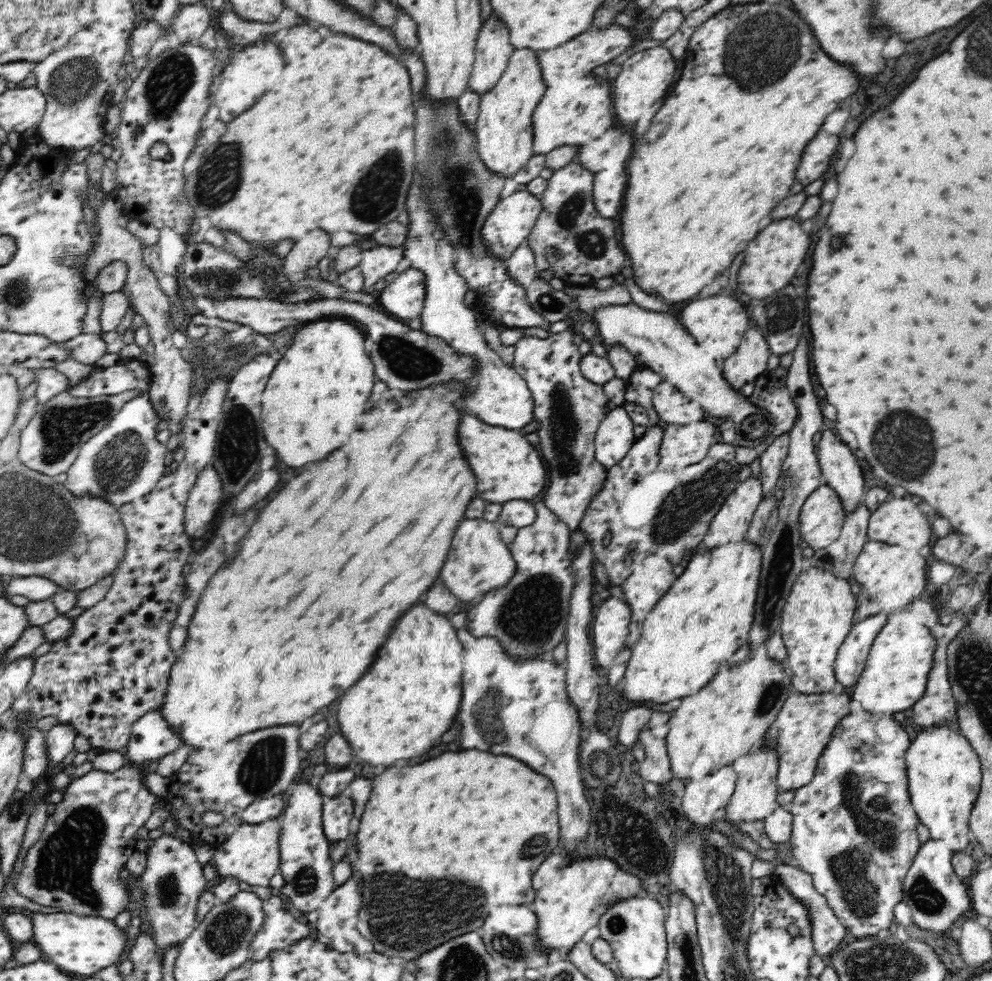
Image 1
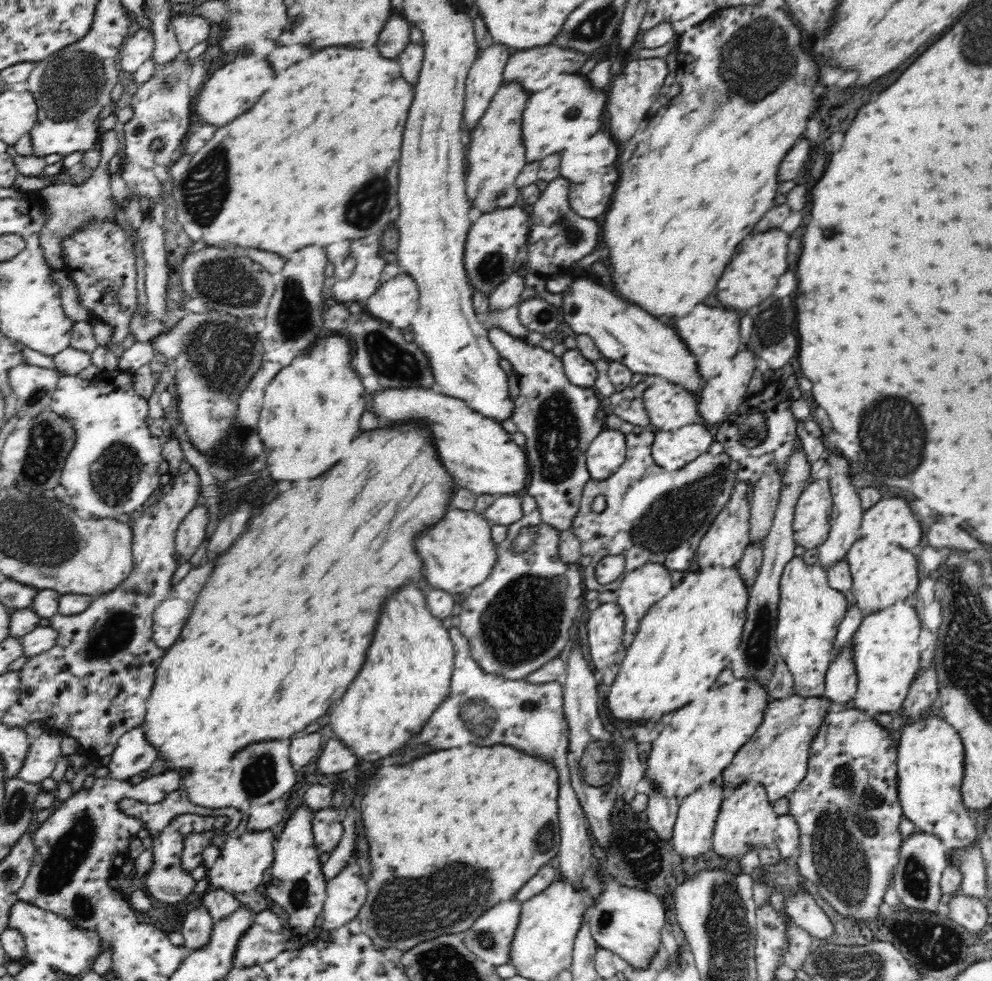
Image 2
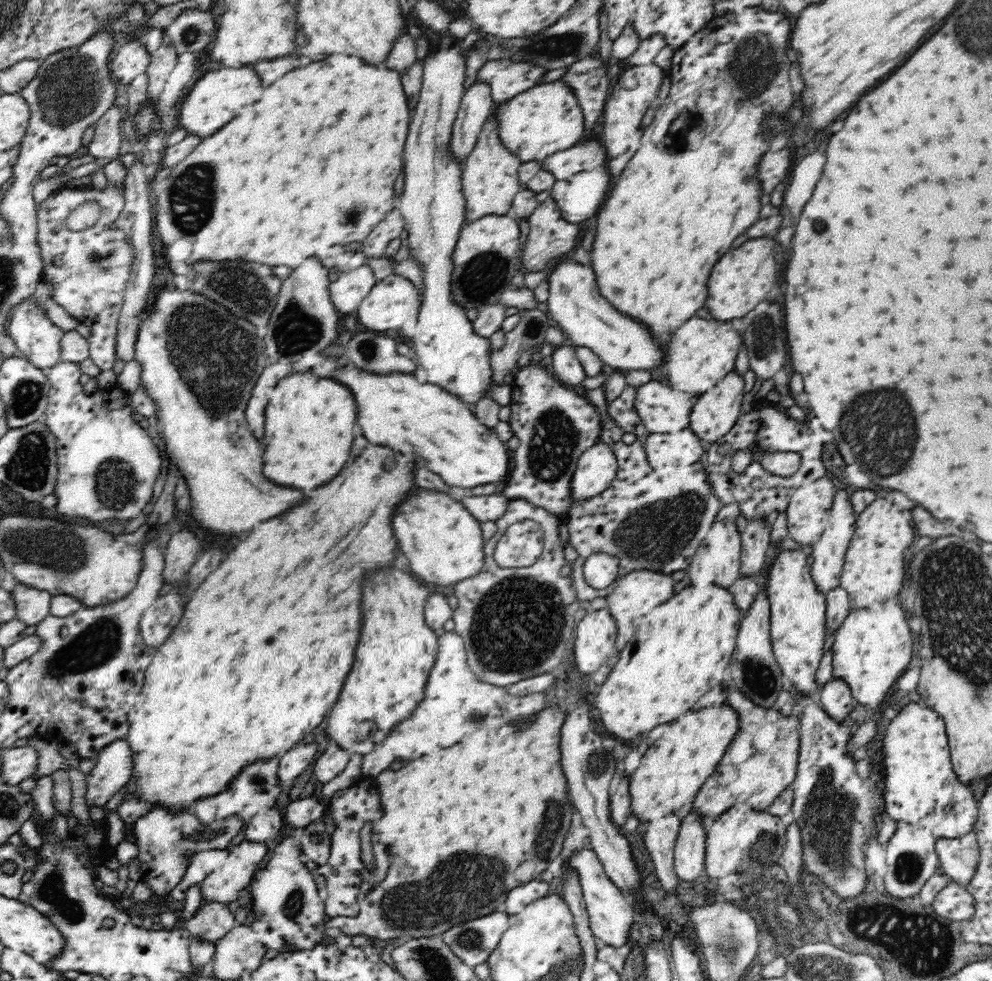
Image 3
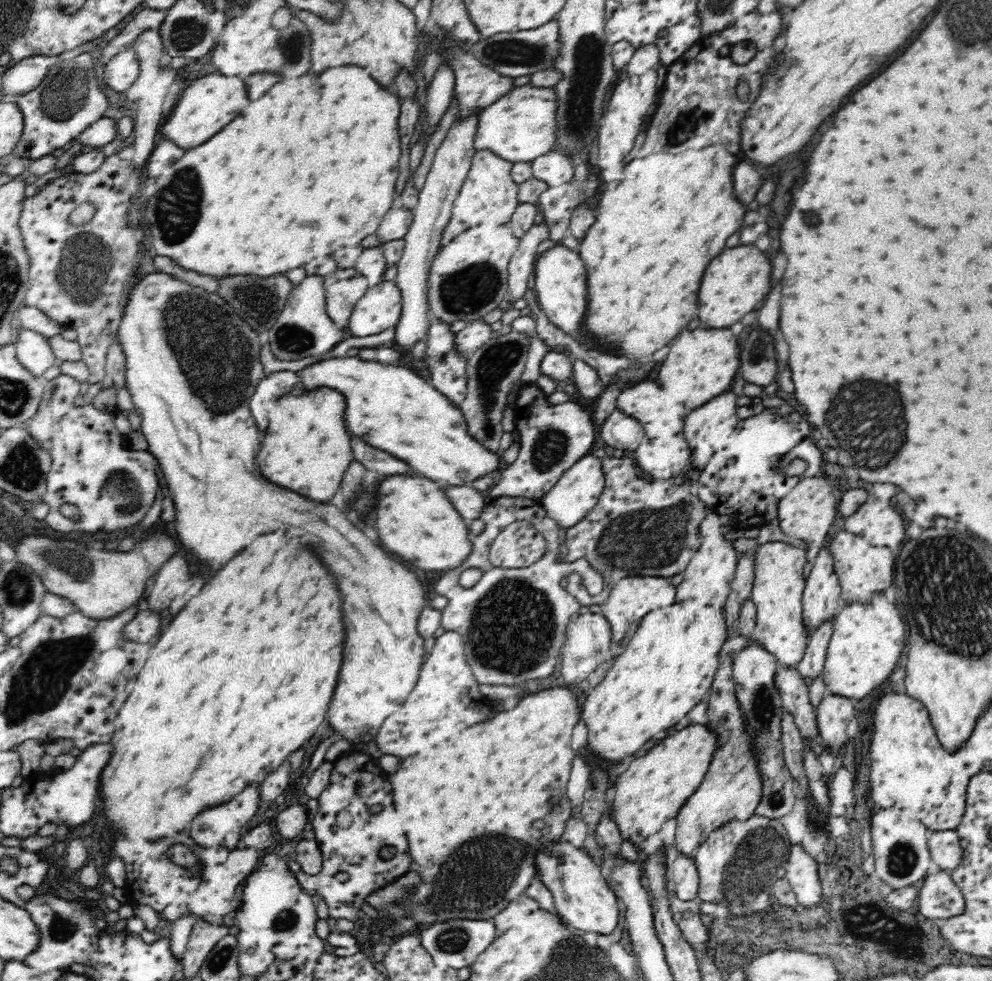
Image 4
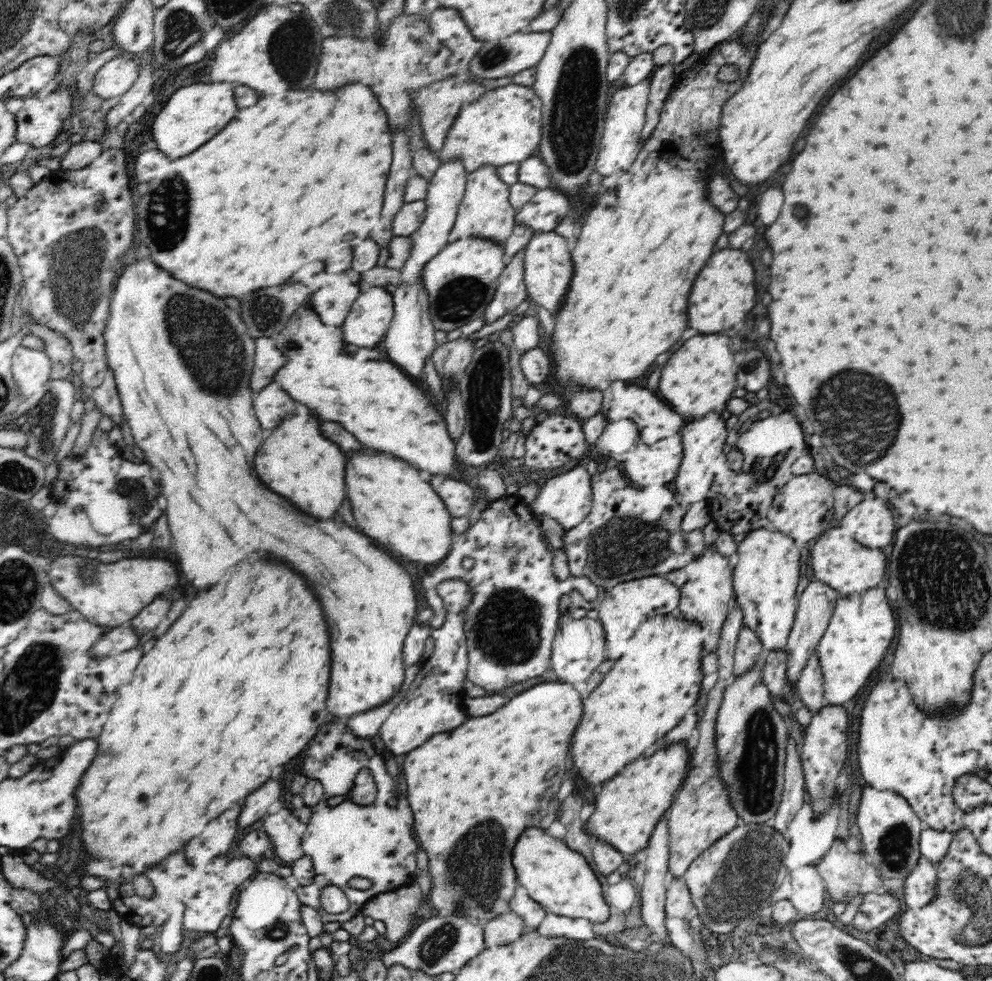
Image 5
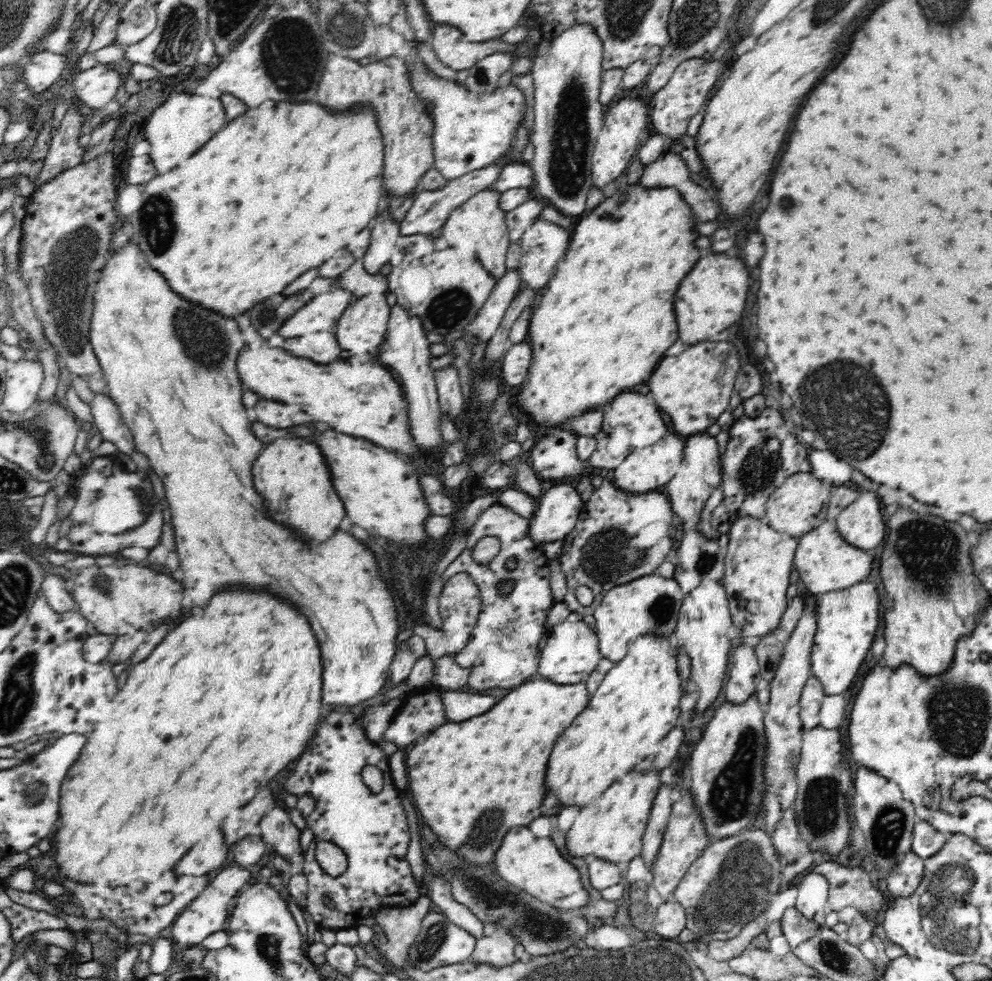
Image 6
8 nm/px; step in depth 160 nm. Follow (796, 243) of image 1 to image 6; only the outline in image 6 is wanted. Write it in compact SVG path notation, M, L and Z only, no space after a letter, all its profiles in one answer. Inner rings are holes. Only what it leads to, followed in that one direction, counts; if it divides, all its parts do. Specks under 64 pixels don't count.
M710 254L698 260L692 272L680 282L678 292L674 296L674 310L678 320L678 334L684 344L696 344L708 340L710 336L722 332L736 320L740 320L746 294L748 294L750 278L748 270L738 258L726 258L724 254Z

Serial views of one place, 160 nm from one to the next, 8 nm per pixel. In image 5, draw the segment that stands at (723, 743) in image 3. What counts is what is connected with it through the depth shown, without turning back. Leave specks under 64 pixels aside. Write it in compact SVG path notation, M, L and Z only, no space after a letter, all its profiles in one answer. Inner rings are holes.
M679 742L658 749L649 758L637 758L627 764L600 788L594 799L594 812L578 833L584 832L606 842L624 856L646 848L654 826L672 802L672 793L682 785L682 772L689 767L691 760L690 747Z

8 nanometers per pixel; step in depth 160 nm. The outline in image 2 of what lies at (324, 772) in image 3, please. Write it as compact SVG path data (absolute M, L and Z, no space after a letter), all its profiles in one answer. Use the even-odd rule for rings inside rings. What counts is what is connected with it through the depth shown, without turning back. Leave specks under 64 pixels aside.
M330 739L314 767L322 775L340 774L356 766L356 755L338 739Z

